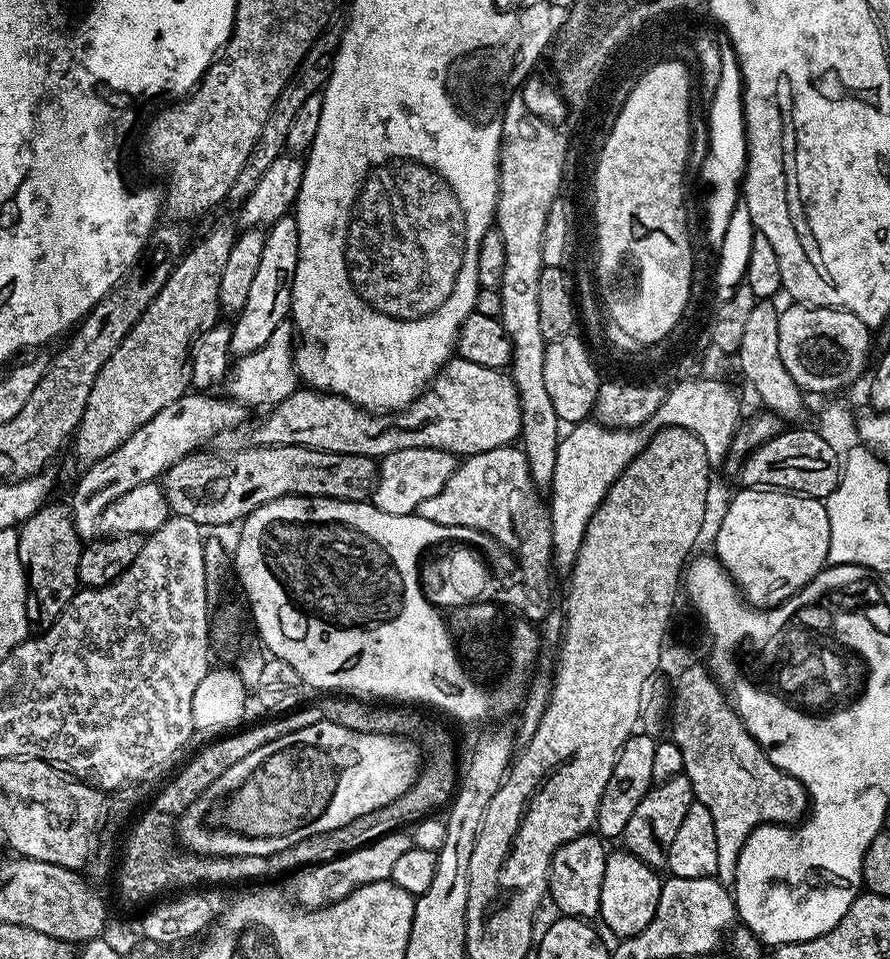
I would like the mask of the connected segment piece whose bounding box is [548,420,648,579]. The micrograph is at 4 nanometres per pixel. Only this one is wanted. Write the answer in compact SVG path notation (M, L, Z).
M587 420L571 427L560 440L556 451L554 478L550 485L551 571L567 579L584 541L585 530L593 514L604 503L609 489L647 446L648 436L641 429L607 428Z

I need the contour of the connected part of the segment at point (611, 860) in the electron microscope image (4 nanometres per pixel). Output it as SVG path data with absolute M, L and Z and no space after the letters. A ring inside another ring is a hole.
M612 850L608 854L606 874L602 878L602 898L598 920L599 923L604 923L616 938L623 938L638 934L646 930L646 926L650 926L658 910L662 876L657 869L646 866L646 862L639 860L634 853L627 850L619 851Z

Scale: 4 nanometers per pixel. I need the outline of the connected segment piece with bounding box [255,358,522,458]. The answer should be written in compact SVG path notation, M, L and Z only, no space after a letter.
M459 358L449 360L439 369L435 380L405 408L387 414L358 408L344 396L307 386L297 387L269 412L272 413L256 428L257 445L297 444L334 454L373 458L407 448L437 448L455 452L462 458L477 456L486 450L515 445L522 426L520 395L511 375Z

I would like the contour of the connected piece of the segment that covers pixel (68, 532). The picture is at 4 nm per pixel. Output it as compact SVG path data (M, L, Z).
M45 503L19 529L20 560L28 577L28 619L40 630L49 628L63 614L66 606L70 606L80 584L78 566L82 539L75 530L71 511L52 503Z

